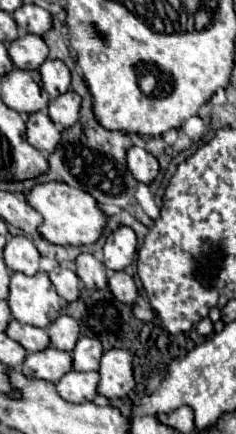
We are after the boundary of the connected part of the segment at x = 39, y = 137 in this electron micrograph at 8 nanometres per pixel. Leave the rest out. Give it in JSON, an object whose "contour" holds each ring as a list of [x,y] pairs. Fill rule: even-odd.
{"contour":[[[38,111],[32,113],[26,127],[28,127],[28,143],[32,147],[36,147],[38,151],[46,151],[46,153],[54,153],[56,145],[60,143],[60,131],[58,127],[52,123],[52,119],[48,121],[48,113],[46,111]]]}

